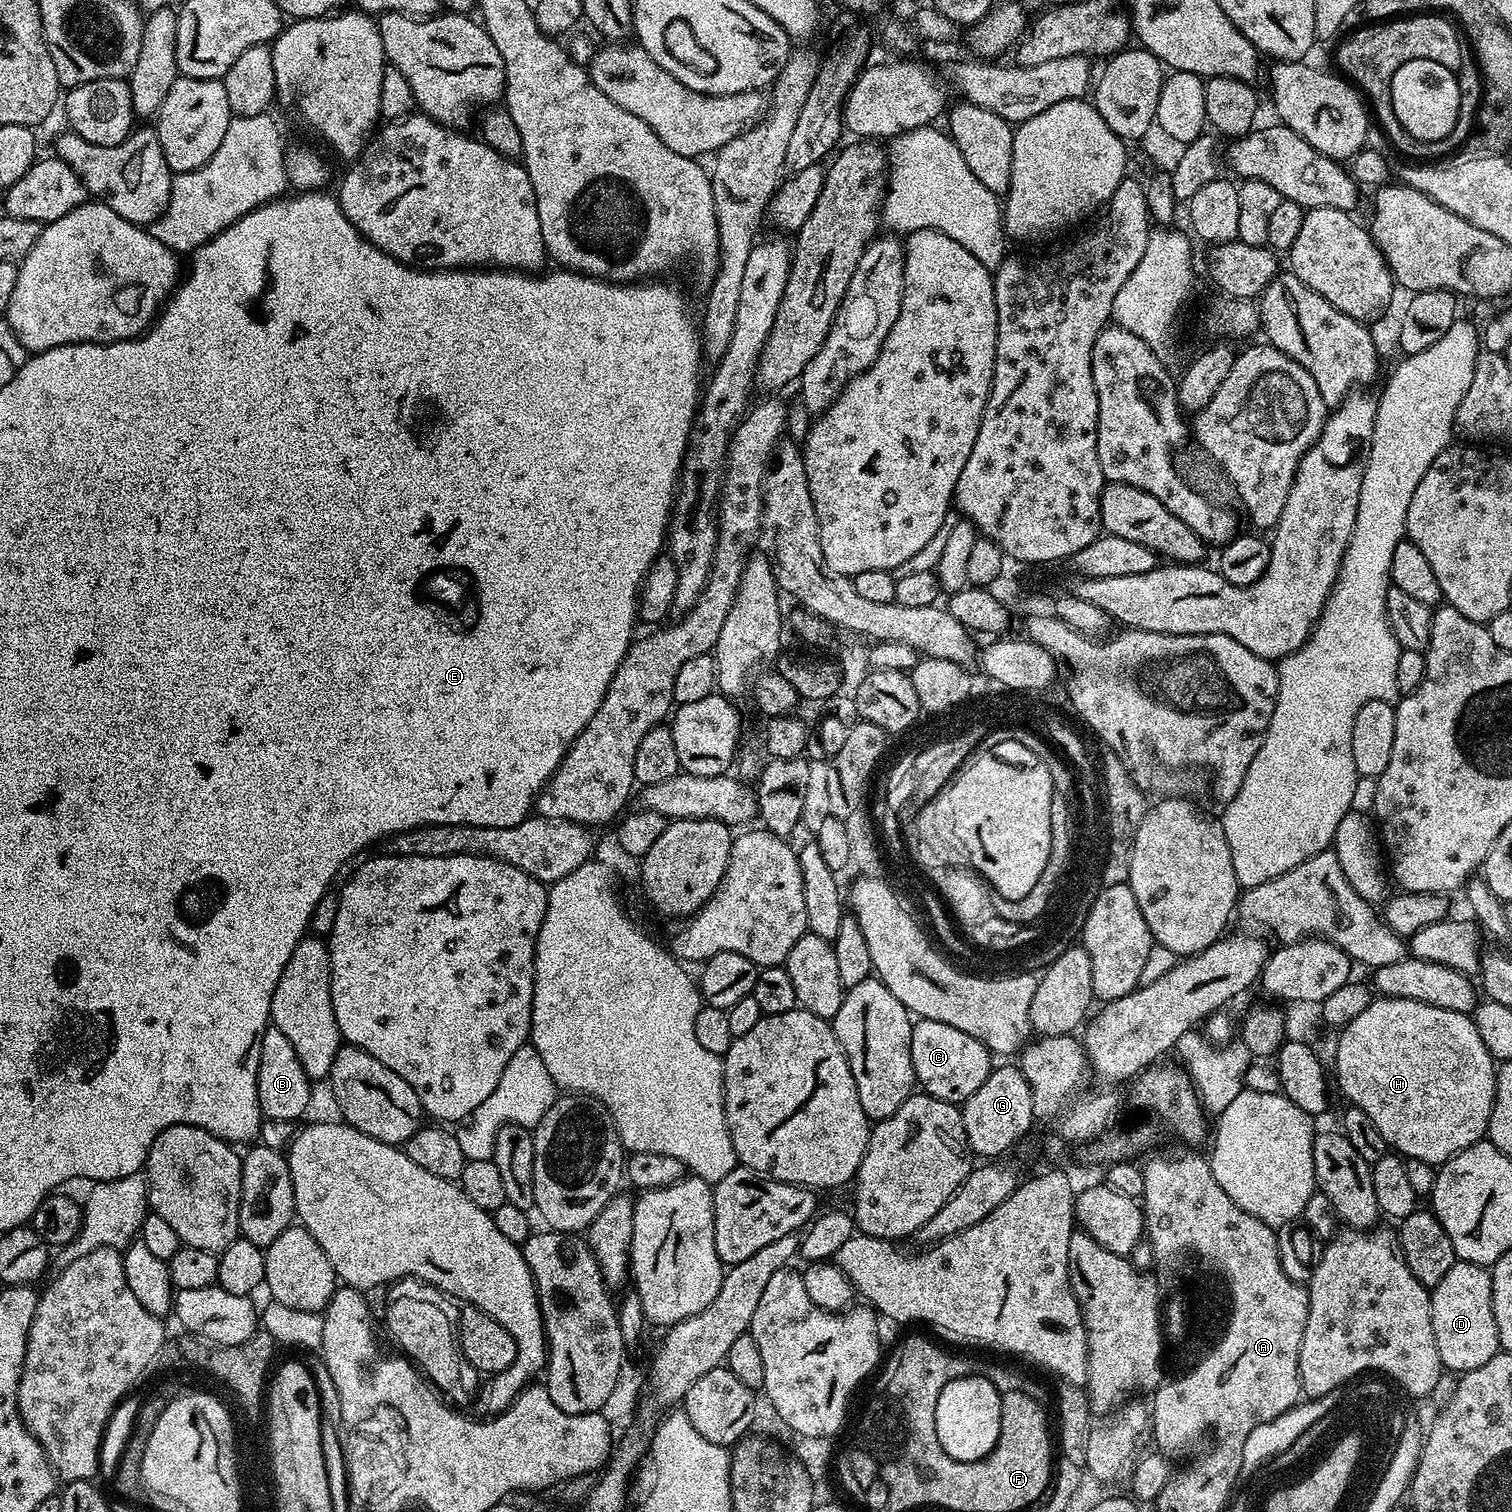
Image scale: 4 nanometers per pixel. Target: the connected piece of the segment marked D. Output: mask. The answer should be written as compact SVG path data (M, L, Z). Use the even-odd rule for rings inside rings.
M1457 1262L1450 1270L1446 1270L1446 1278L1442 1278L1442 1282L1438 1282L1435 1288L1431 1289L1431 1294L1434 1338L1438 1342L1441 1365L1449 1373L1463 1374L1470 1370L1478 1370L1478 1366L1490 1362L1490 1358L1494 1358L1497 1352L1501 1351L1492 1305L1492 1273L1487 1267Z

